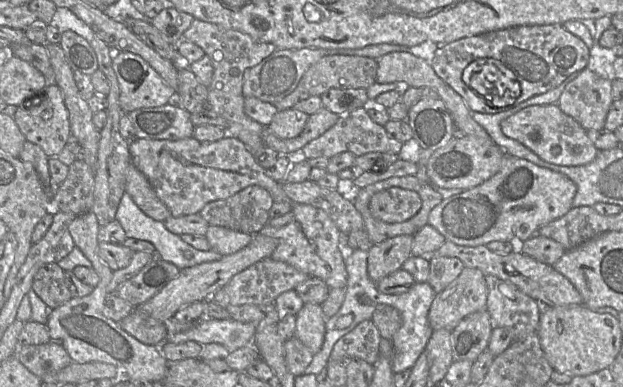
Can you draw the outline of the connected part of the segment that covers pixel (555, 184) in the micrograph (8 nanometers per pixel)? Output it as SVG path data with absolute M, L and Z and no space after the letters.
M505 154L502 161L501 168L495 175L493 175L491 178L489 178L485 182L473 188L464 190L458 195L454 195L446 199L443 199L437 206L435 206L431 210L428 217L428 224L433 226L435 229L437 229L445 237L446 240L451 241L457 245L462 245L462 246L475 247L475 246L480 246L480 245L487 245L489 242L492 242L492 241L509 241L510 242L513 238L519 238L522 241L526 241L527 239L537 234L538 230L541 227L562 217L571 208L573 208L572 202L576 195L576 192L577 192L576 184L566 175L560 172L548 169L548 168L540 167L526 159L518 158L509 154Z

